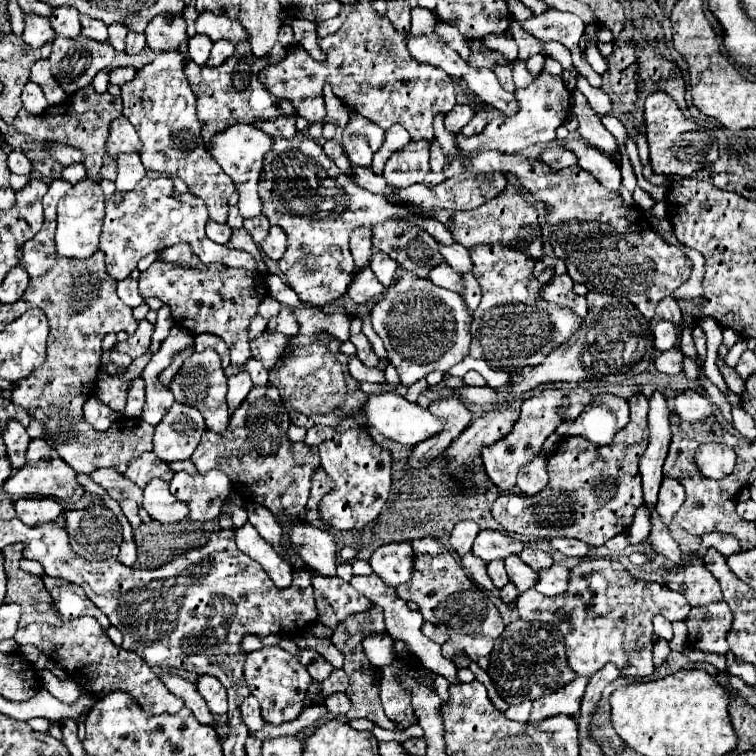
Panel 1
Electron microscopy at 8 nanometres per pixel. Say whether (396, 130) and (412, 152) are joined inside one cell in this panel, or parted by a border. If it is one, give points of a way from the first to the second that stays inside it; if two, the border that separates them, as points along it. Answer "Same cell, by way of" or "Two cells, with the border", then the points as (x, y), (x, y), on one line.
Two cells, with the border (382, 174), (385, 163), (389, 160), (389, 157), (391, 157), (391, 155), (395, 151), (402, 149), (405, 145), (407, 145), (407, 143), (412, 142)

